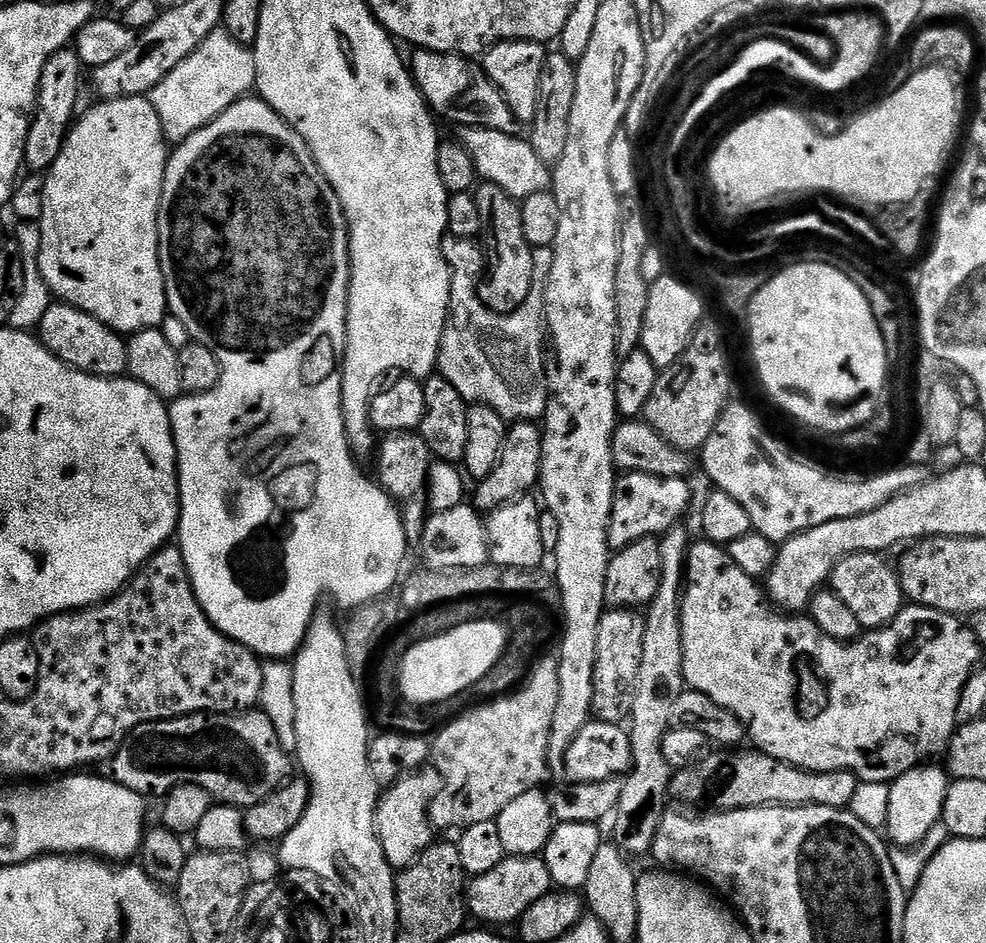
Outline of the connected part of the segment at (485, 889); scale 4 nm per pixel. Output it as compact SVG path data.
M505 856L502 862L498 862L498 866L494 866L494 870L486 870L486 874L471 877L466 888L466 908L471 915L473 912L478 919L485 920L488 923L485 925L515 925L520 916L526 914L526 910L530 910L530 906L534 906L534 902L538 902L538 898L542 898L546 893L553 891L553 888L550 870L540 856Z

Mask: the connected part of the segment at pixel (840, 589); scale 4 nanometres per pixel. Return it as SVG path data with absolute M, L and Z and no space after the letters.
M875 552L854 554L838 562L838 566L832 571L832 591L838 594L838 598L842 598L842 602L846 602L846 606L850 606L850 611L858 617L860 627L864 630L884 628L906 604L897 569L893 565L891 568L884 559L883 555Z

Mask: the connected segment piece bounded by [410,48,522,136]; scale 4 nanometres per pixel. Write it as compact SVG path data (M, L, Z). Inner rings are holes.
M416 48L413 53L412 60L410 56L412 78L424 95L424 101L441 121L449 120L465 128L489 128L511 136L521 135L520 121L514 118L510 106L506 106L506 98L502 98L475 59L458 52L435 52L429 48Z

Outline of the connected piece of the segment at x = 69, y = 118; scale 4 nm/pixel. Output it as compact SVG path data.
M75 47L59 48L46 62L40 79L40 92L36 95L36 111L28 129L24 147L24 164L32 172L47 173L54 166L64 145L64 139L74 123L74 102L78 102L78 90L82 83L82 65Z

